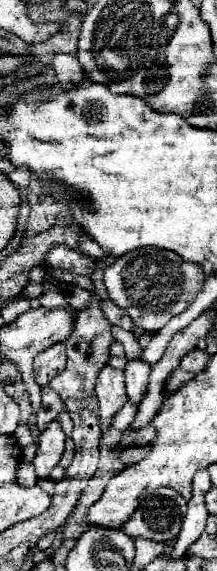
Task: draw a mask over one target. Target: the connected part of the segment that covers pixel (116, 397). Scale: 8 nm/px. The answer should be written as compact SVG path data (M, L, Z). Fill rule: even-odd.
M109 363L99 371L95 381L95 395L99 399L99 415L103 431L111 425L113 415L127 403L123 371L111 367Z

